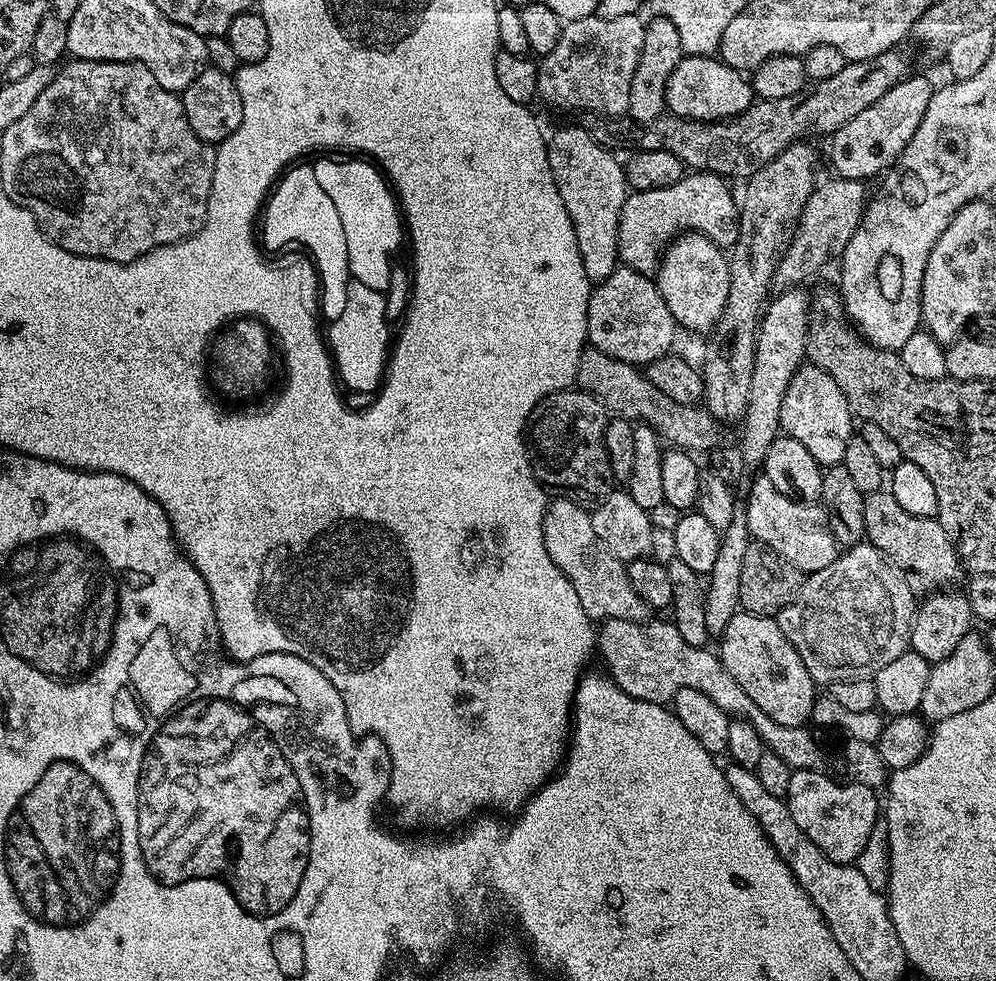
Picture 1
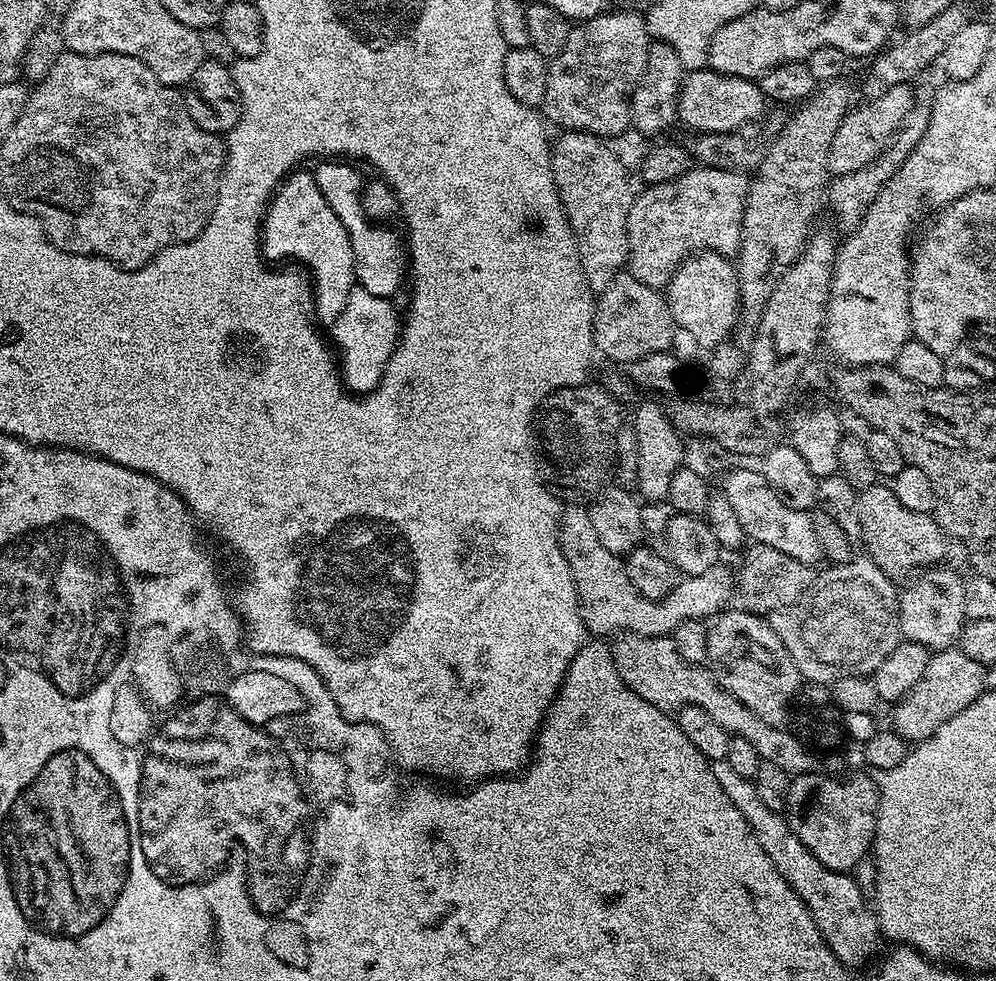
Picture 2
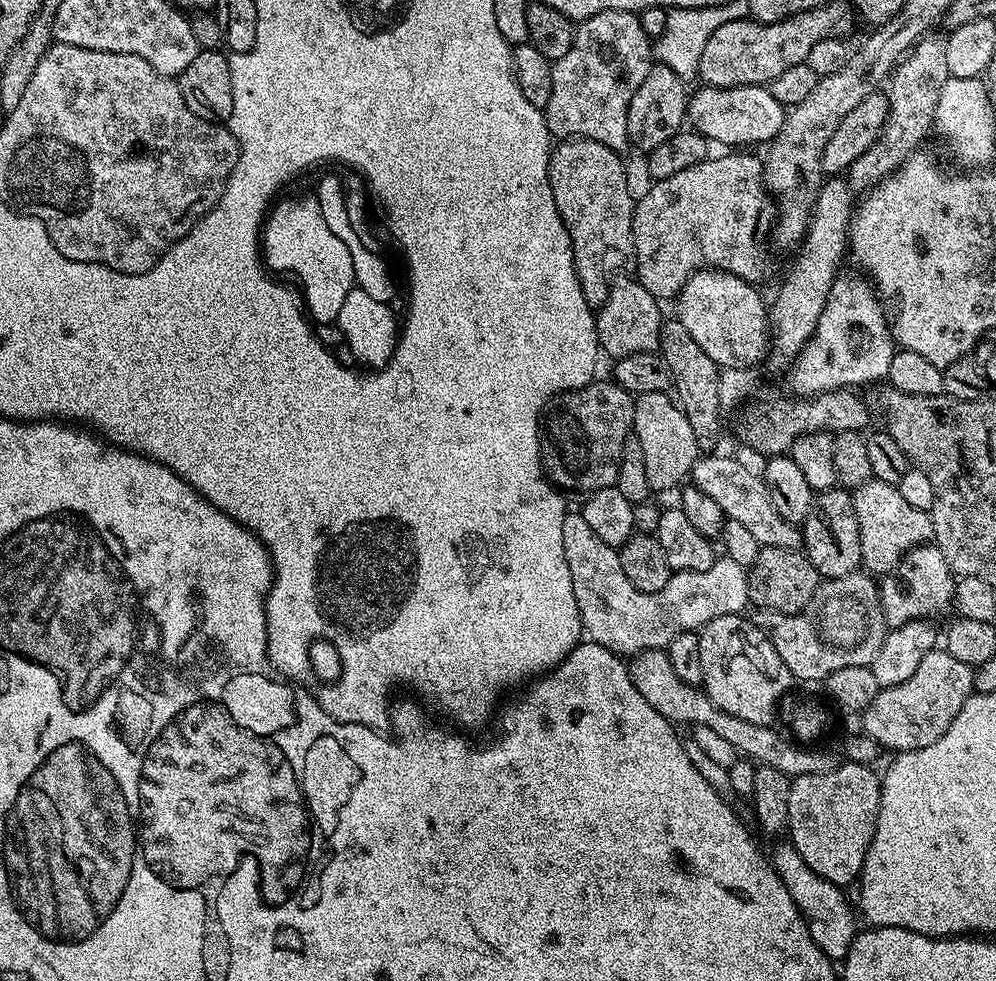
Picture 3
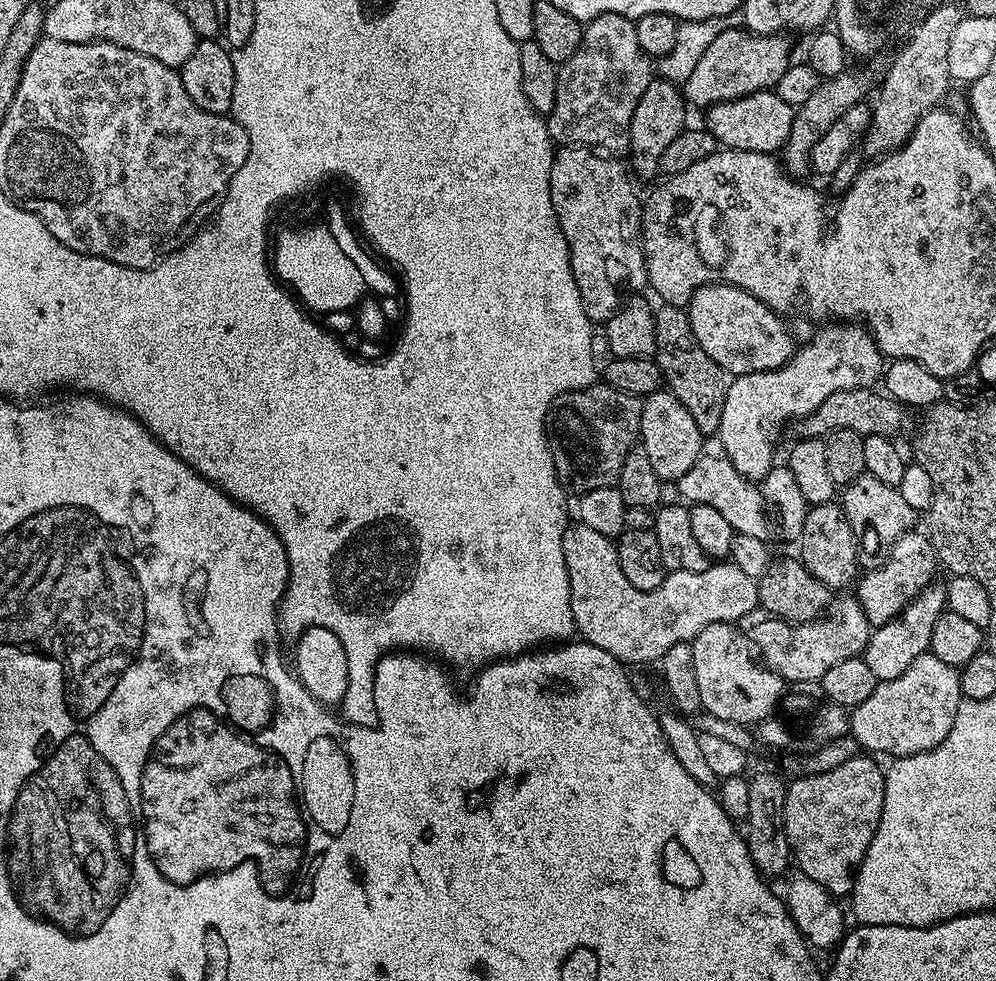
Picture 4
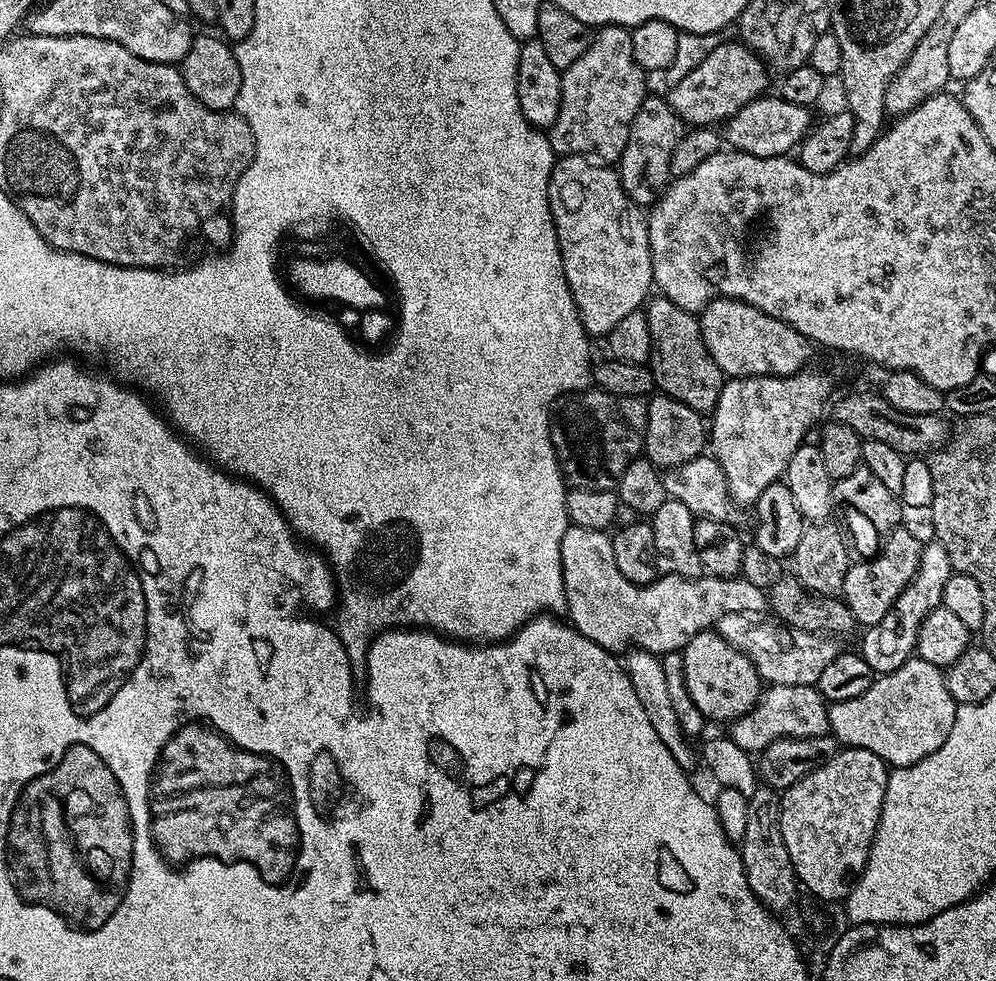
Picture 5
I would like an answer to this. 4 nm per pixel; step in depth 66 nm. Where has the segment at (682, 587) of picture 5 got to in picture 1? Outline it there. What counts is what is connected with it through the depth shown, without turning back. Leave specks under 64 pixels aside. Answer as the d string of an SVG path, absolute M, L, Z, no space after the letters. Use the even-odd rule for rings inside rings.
M572 498L549 499L544 509L542 534L546 542L546 554L554 558L554 566L566 574L582 602L582 610L593 622L622 618L623 620L644 620L649 615L648 605L634 594L630 586L625 561L610 554L608 547L594 534L591 511L583 503Z

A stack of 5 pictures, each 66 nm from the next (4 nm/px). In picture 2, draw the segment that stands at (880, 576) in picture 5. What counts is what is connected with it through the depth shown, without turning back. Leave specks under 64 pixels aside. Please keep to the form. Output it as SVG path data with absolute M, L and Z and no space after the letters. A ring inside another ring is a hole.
M929 566L915 573L898 592L901 637L909 644L921 644L932 652L953 647L966 623L965 577L959 576L955 567L944 567Z

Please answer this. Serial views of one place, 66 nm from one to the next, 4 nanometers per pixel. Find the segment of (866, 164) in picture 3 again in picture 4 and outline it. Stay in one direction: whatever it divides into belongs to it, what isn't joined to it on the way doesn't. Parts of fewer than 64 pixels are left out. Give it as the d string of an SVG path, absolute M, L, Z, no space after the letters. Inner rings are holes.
M940 4L933 12L925 11L924 21L913 30L912 37L893 58L880 84L876 105L873 103L870 108L872 120L862 141L865 157L879 158L887 156L895 148L901 148L912 137L914 126L918 126L922 117L943 101L940 99L947 94L948 84L953 83L948 65L948 47L950 34L954 34L962 15L961 5L956 4Z

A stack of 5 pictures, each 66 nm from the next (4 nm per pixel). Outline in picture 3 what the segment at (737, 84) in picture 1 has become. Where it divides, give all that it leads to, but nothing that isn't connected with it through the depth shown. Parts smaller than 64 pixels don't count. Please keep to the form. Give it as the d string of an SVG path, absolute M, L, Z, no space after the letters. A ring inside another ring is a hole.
M739 84L733 88L710 88L700 86L697 92L693 91L688 97L688 115L691 127L702 133L713 145L740 144L736 146L752 146L748 144L767 145L782 130L785 107L770 94L767 86L762 84Z

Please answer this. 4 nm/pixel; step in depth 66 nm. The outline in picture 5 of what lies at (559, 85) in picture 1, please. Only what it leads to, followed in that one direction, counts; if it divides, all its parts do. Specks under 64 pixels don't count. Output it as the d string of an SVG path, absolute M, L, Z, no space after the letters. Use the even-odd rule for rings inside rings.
M605 24L593 35L590 46L574 66L562 72L562 106L558 110L558 118L547 129L546 135L552 151L557 157L587 156L600 162L619 161L622 150L626 150L626 138L630 138L630 126L634 122L634 114L642 106L650 88L644 81L646 72L635 60L634 46L631 45L632 33L627 27L619 24Z

